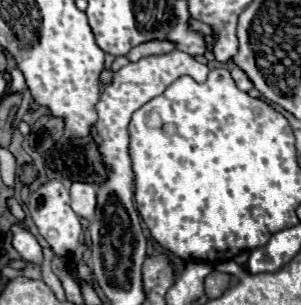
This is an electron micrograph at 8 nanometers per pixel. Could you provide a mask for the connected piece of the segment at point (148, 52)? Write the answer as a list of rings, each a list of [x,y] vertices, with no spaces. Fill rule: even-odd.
[[[144,42],[144,44],[140,44],[140,46],[136,46],[136,48],[130,50],[128,60],[130,60],[130,62],[138,62],[140,58],[158,56],[158,54],[168,54],[168,52],[172,52],[172,50],[174,50],[172,42]]]

